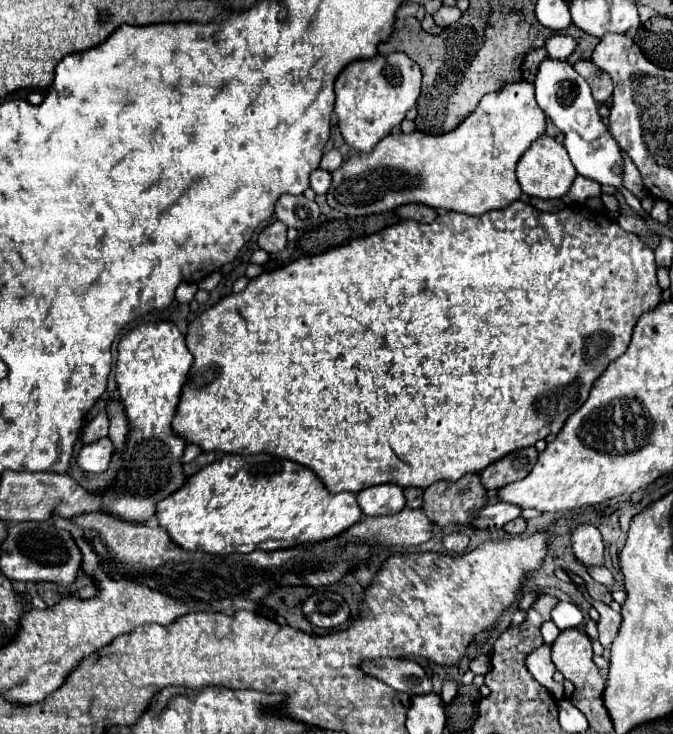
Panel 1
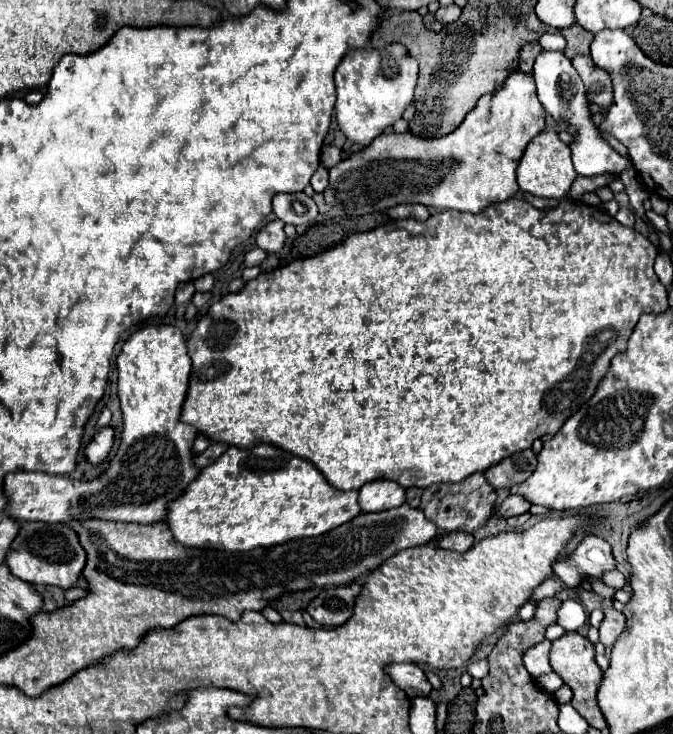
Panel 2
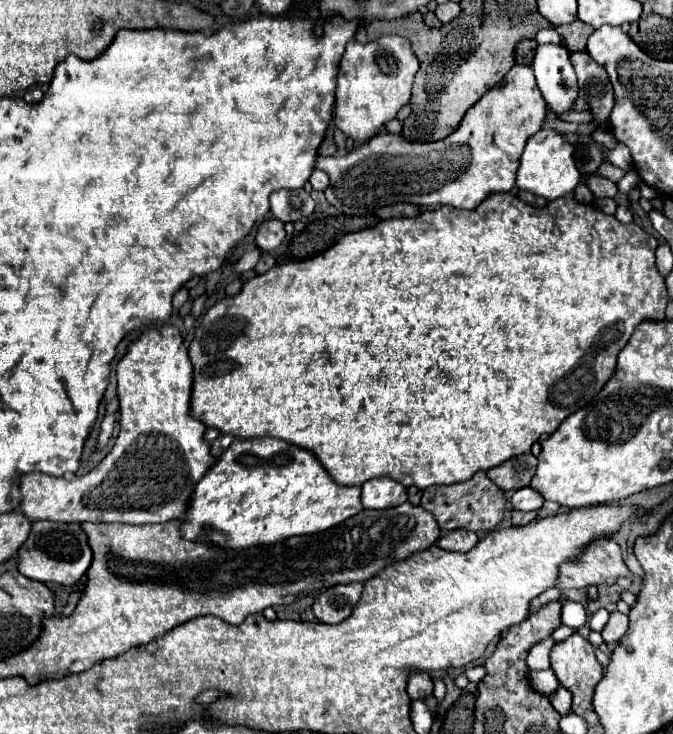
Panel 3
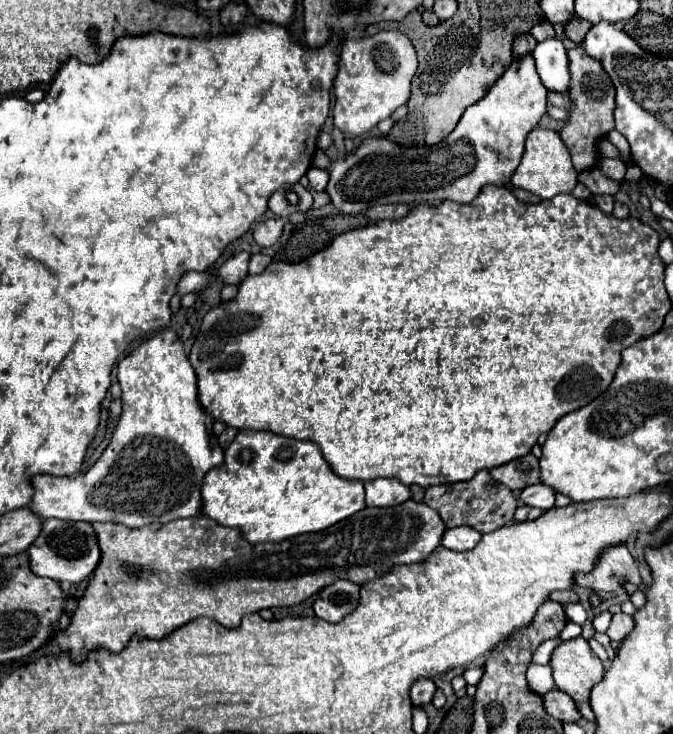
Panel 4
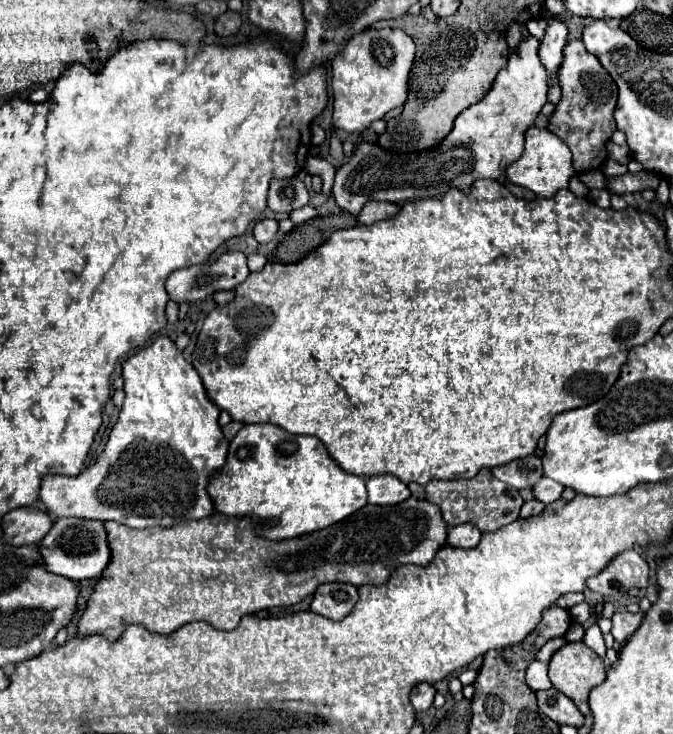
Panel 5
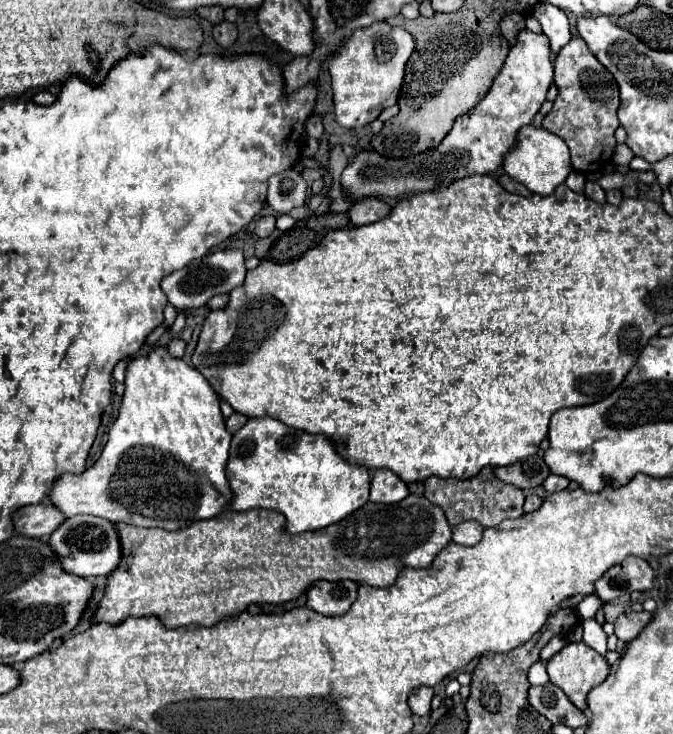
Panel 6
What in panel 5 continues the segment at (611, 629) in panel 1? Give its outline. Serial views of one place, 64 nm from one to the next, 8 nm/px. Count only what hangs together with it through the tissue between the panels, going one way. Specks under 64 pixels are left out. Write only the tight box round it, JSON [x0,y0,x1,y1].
[612,612,644,642]

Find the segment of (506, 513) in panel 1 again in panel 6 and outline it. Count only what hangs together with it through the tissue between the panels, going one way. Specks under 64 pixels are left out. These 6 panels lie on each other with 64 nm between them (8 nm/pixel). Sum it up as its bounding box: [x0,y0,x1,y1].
[544,474,570,494]

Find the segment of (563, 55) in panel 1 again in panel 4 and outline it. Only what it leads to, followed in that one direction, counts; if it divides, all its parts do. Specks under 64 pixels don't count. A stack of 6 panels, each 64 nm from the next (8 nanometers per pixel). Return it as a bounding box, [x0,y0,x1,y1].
[530,20,554,42]

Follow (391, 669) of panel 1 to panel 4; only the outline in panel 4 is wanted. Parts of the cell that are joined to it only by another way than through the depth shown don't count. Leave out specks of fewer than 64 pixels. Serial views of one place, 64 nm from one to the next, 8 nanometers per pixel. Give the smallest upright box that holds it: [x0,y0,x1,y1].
[410,678,436,708]

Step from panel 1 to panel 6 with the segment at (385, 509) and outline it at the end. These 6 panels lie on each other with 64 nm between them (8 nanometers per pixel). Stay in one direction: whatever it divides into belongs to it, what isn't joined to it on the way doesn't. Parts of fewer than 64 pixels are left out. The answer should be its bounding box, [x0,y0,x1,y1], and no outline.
[370,470,408,504]

